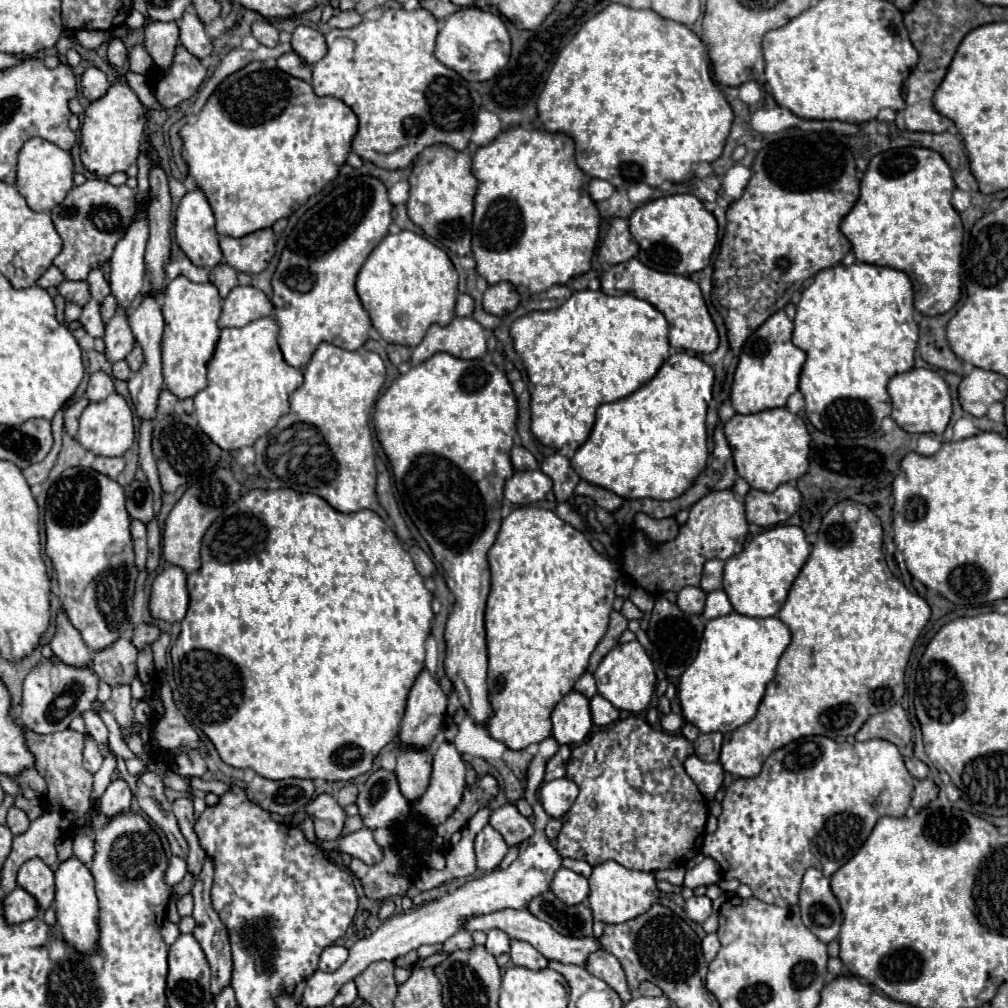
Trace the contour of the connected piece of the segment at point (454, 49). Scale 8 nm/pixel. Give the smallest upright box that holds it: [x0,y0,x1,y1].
[436,7,510,81]

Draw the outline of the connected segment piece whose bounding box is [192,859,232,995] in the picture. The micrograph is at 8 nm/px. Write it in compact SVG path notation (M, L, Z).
M206 859L202 865L200 875L196 877L194 889L192 889L192 897L194 897L194 913L192 917L196 919L196 929L194 929L194 937L198 939L198 943L202 945L206 959L210 963L212 969L212 987L216 987L216 995L222 991L222 987L230 985L230 977L232 977L232 955L230 955L230 941L228 941L228 931L224 927L224 923L220 921L220 917L216 915L212 901L210 901L210 887L212 887L212 877L214 877L214 863L212 859Z

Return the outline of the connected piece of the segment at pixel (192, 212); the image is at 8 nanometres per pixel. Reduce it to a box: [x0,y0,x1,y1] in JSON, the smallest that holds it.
[174,189,222,269]

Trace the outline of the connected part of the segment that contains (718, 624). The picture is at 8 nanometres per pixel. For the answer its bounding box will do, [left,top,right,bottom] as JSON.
[678,613,790,733]

